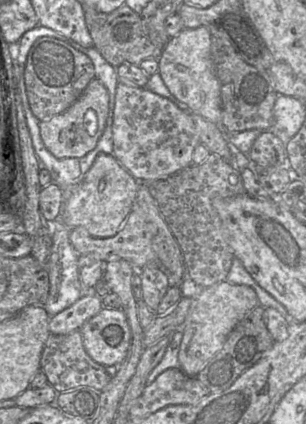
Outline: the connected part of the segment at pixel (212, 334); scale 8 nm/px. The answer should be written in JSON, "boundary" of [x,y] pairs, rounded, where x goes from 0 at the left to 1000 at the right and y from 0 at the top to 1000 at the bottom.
{"boundary":[[[732,663],[667,682],[634,684],[627,719],[592,774],[595,804],[582,835],[592,873],[621,889],[641,889],[729,821],[771,764],[843,719],[833,686],[801,672]]]}

